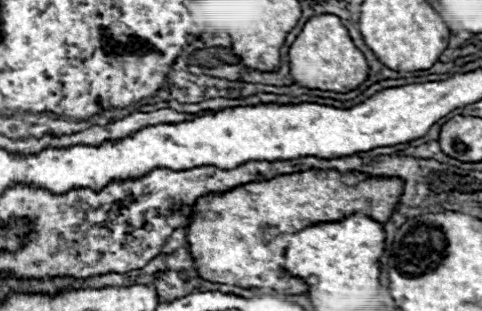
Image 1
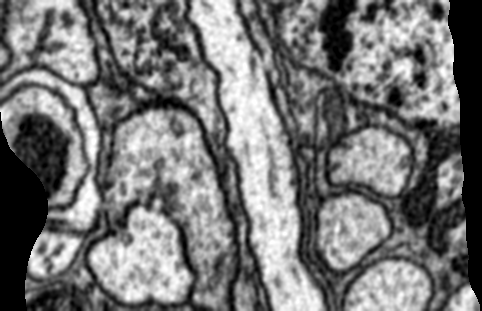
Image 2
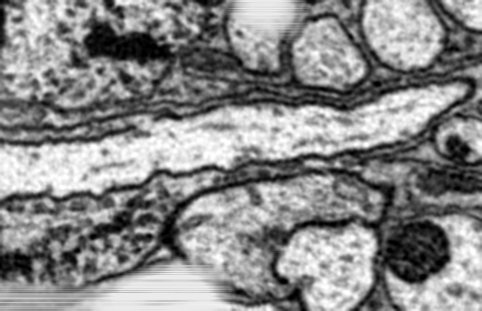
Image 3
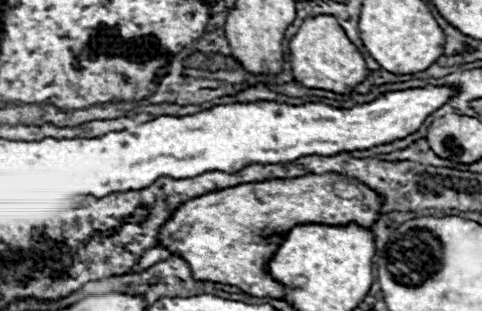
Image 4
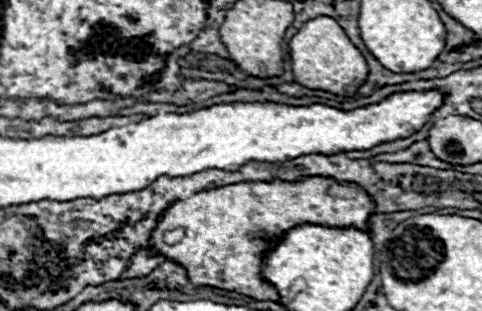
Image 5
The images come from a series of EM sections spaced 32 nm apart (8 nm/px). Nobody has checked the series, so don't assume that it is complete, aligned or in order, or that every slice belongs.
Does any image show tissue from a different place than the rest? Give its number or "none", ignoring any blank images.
none

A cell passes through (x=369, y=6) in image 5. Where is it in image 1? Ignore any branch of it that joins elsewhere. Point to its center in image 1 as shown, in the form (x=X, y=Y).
(x=398, y=25)

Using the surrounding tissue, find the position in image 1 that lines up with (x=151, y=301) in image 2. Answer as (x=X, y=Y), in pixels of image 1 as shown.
(x=376, y=261)

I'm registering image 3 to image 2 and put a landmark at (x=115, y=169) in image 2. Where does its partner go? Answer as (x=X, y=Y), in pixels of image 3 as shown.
(x=240, y=282)

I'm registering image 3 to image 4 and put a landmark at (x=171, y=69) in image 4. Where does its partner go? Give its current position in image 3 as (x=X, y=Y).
(x=169, y=68)

